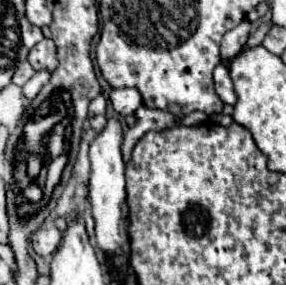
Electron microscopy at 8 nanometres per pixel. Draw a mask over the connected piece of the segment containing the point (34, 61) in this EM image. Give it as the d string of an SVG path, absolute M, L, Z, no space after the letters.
M41 40L37 46L33 46L27 60L35 70L53 72L57 68L57 52L53 40Z

